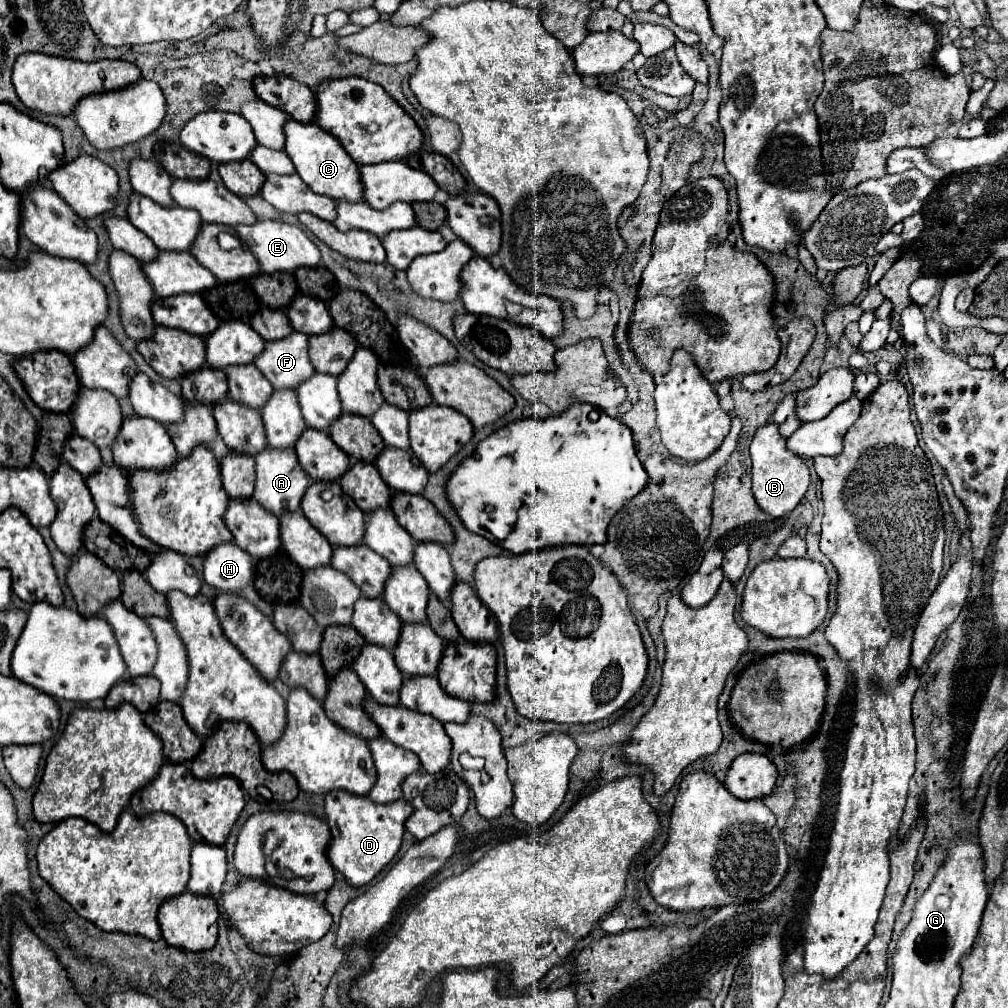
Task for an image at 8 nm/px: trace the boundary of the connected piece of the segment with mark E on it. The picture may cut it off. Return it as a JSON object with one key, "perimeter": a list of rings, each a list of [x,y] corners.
{"perimeter":[[[258,220],[250,226],[234,226],[238,238],[248,244],[250,252],[256,256],[260,270],[266,274],[272,272],[294,272],[300,266],[318,266],[320,264],[320,250],[316,248],[316,244],[304,234],[304,230],[300,230],[298,226],[286,224],[286,222],[278,222],[278,220]]]}

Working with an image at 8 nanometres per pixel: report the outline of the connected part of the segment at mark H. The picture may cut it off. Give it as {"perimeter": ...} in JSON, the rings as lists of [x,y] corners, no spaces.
{"perimeter":[[[234,540],[204,556],[204,580],[220,592],[240,592],[252,582],[252,556],[242,552]]]}

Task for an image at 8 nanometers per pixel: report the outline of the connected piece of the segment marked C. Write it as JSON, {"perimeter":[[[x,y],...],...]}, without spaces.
{"perimeter":[[[292,118],[284,124],[286,144],[284,150],[294,162],[294,168],[298,176],[318,194],[326,194],[334,200],[348,200],[348,202],[360,202],[364,200],[362,184],[360,184],[360,170],[358,164],[352,162],[352,158],[342,150],[340,142],[326,130],[322,130],[316,122],[296,122]]]}

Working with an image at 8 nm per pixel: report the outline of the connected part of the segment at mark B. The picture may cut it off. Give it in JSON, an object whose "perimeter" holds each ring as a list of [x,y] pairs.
{"perimeter":[[[766,424],[758,428],[750,444],[750,456],[752,456],[752,494],[756,504],[776,518],[792,512],[810,484],[810,470],[802,458],[786,450],[786,438],[780,436],[776,424]]]}

